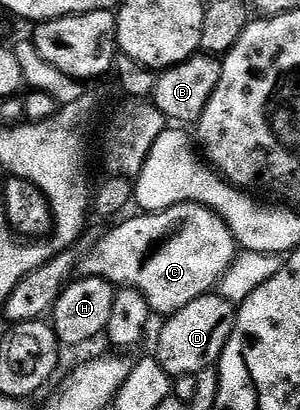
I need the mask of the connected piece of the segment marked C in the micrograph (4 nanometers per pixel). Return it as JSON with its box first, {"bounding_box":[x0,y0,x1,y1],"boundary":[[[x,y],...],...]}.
{"bounding_box":[77,204,237,317],"boundary":[[[178,204],[163,212],[138,215],[117,225],[108,236],[101,237],[99,245],[84,260],[82,257],[78,261],[77,272],[80,277],[92,276],[106,280],[112,286],[136,288],[147,299],[147,305],[156,317],[173,316],[197,297],[208,295],[235,260],[237,245],[233,234],[216,212],[210,212],[200,204]]]}

